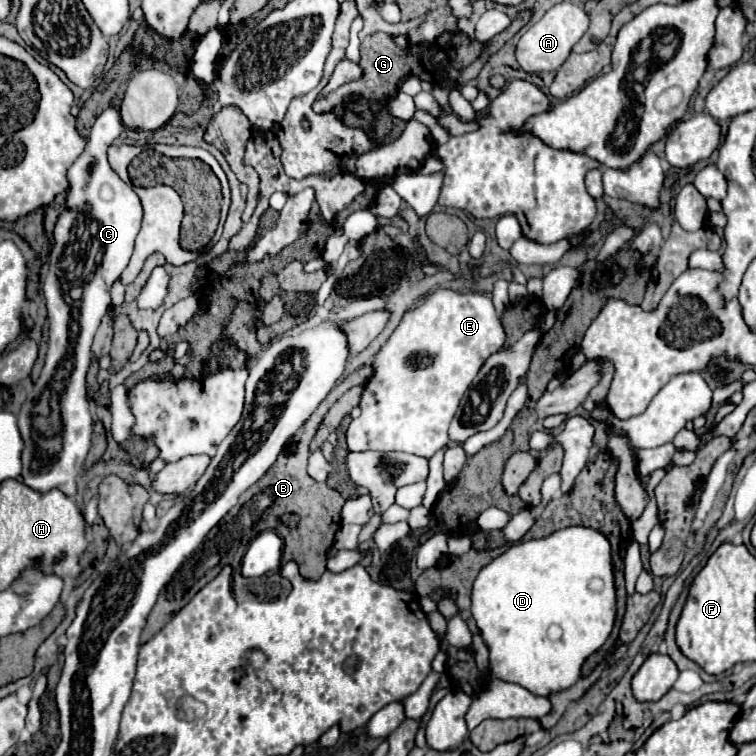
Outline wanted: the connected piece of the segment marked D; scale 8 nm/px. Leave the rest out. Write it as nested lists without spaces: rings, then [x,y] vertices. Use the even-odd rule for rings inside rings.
[[[577,525],[577,527],[567,527],[567,529],[559,529],[547,537],[541,537],[541,539],[529,539],[529,541],[521,541],[517,545],[511,545],[505,553],[501,553],[499,557],[495,557],[489,565],[485,565],[475,583],[473,583],[473,605],[471,605],[471,611],[473,611],[473,617],[477,621],[477,627],[481,631],[481,637],[489,649],[489,661],[491,661],[491,675],[501,679],[501,681],[513,681],[525,689],[529,689],[533,695],[541,695],[541,697],[549,697],[551,693],[559,693],[559,691],[565,691],[569,687],[573,687],[579,679],[581,679],[581,667],[585,663],[585,659],[597,651],[605,639],[609,637],[611,629],[613,629],[613,623],[615,623],[615,575],[613,575],[613,559],[611,559],[611,543],[607,541],[607,537],[593,529],[593,527],[583,527],[583,525]],[[593,579],[601,579],[603,581],[603,589],[601,591],[591,591],[589,589],[589,583]]]

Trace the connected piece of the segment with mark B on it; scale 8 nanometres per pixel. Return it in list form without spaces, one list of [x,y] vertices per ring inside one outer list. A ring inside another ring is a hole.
[[[363,365],[359,371],[355,371],[351,377],[347,377],[345,381],[341,381],[327,397],[325,401],[315,409],[315,413],[305,421],[303,429],[299,429],[299,433],[295,433],[295,437],[291,437],[291,441],[285,445],[283,453],[277,457],[275,465],[251,487],[247,489],[247,493],[243,493],[243,497],[239,499],[239,503],[231,509],[231,513],[227,517],[223,517],[223,521],[219,521],[219,525],[215,525],[215,529],[211,529],[211,533],[207,535],[207,539],[203,541],[203,545],[199,547],[199,551],[193,553],[191,559],[187,559],[183,563],[183,567],[179,569],[179,575],[175,575],[167,587],[161,591],[153,611],[149,613],[147,625],[141,633],[141,637],[155,637],[155,633],[159,633],[159,629],[163,629],[163,625],[167,625],[167,621],[183,607],[191,601],[191,597],[205,587],[221,569],[223,565],[233,565],[233,569],[241,567],[241,559],[247,551],[247,545],[261,533],[267,529],[279,529],[279,535],[285,541],[283,547],[283,559],[295,559],[303,577],[307,579],[317,579],[323,571],[325,571],[325,563],[327,563],[327,555],[333,549],[333,539],[335,539],[335,529],[339,527],[341,521],[341,507],[345,503],[345,499],[339,495],[339,491],[331,489],[327,483],[317,483],[315,479],[311,479],[311,475],[307,473],[307,459],[309,459],[309,443],[321,423],[321,419],[325,417],[325,413],[329,411],[329,407],[351,387],[355,385],[363,385],[367,381],[367,377],[371,377],[371,367]],[[283,513],[297,513],[301,517],[299,527],[295,531],[287,531],[281,529],[283,525],[279,525],[279,515]]]

